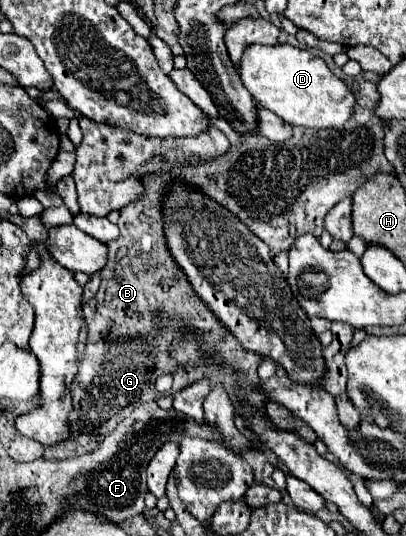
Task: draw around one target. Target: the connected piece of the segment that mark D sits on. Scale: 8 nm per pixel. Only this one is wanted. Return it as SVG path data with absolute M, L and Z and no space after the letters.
M248 46L248 50L242 56L240 62L240 78L246 86L246 90L254 96L254 100L264 106L266 110L280 116L284 122L292 126L304 126L304 128L340 128L348 122L348 118L354 114L356 98L352 90L346 86L344 80L334 76L326 62L308 50L300 50L294 46Z

